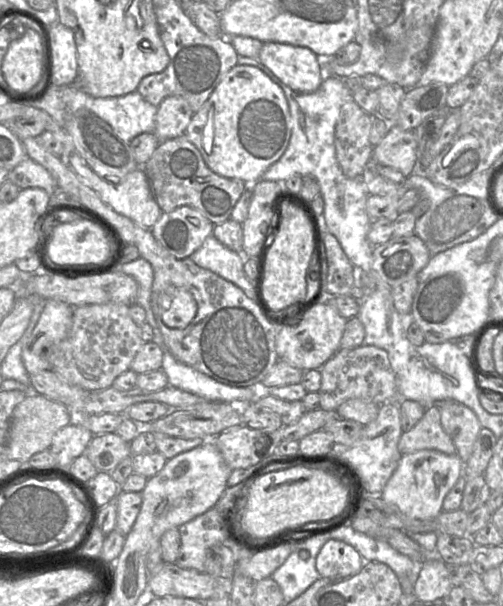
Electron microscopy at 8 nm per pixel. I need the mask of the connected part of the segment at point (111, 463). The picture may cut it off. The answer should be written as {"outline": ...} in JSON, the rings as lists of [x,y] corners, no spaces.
{"outline":[[[114,433],[94,435],[85,454],[99,472],[111,472],[131,454],[130,443]]]}

